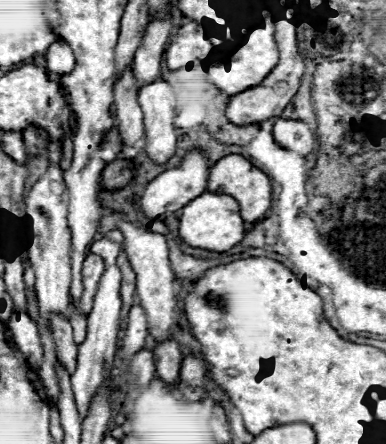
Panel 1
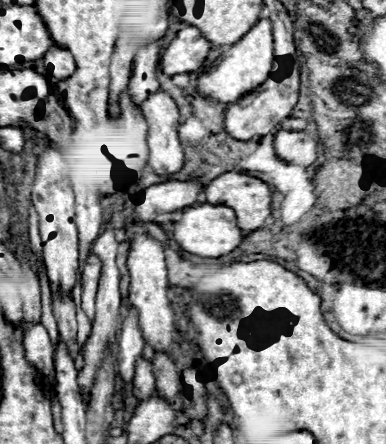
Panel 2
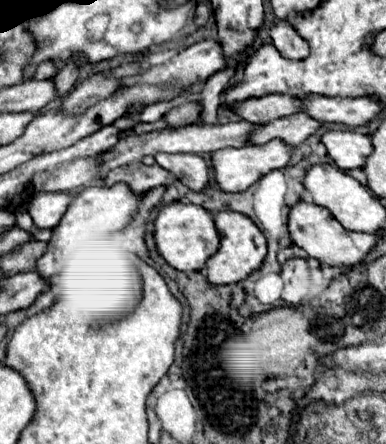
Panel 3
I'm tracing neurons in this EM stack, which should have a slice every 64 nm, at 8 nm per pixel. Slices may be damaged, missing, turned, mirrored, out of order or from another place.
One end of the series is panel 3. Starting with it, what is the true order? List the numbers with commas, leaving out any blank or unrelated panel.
3, 2, 1

